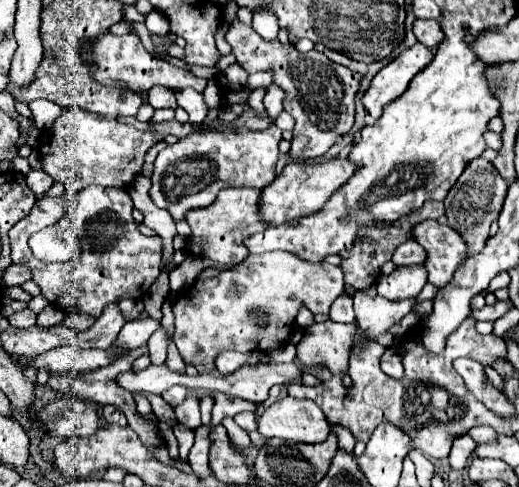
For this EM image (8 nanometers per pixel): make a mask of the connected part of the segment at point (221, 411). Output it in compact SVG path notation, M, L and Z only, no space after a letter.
M214 393L214 409L212 409L214 425L218 425L224 417L234 417L236 413L242 413L242 411L256 411L256 405L226 393Z

